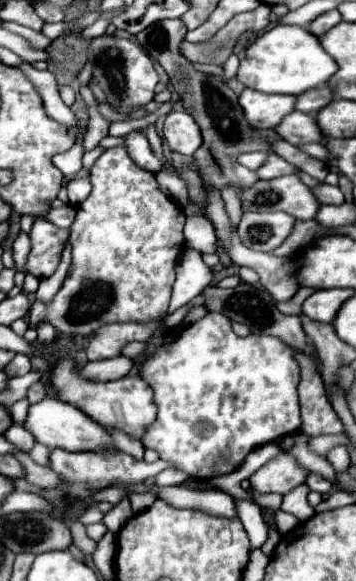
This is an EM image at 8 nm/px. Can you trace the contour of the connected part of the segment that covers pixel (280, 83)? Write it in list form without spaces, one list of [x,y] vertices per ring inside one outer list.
[[[277,24],[251,44],[239,64],[237,78],[259,92],[269,94],[303,94],[311,88],[323,86],[339,70],[337,62],[323,50],[319,36],[303,26]]]

